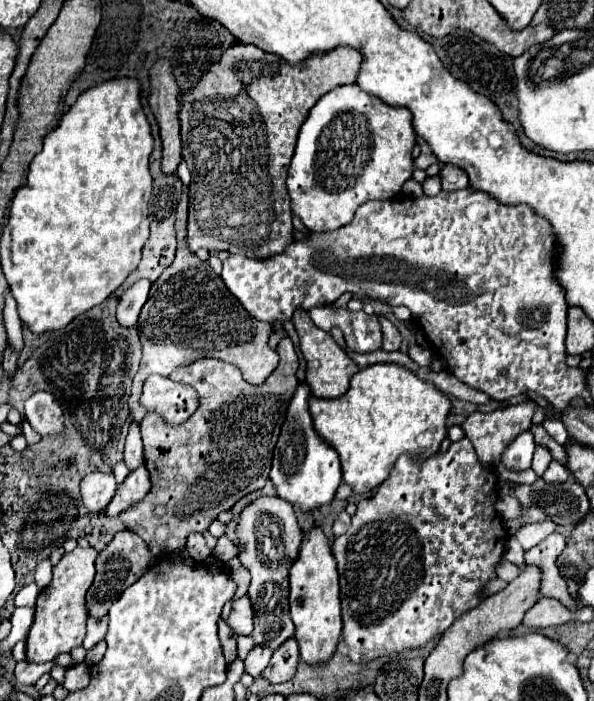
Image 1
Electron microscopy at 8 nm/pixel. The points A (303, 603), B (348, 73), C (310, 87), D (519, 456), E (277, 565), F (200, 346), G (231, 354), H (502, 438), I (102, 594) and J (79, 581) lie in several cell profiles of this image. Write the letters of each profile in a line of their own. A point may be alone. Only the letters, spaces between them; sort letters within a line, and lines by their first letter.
A
B C
D
E
F G
H
I
J

